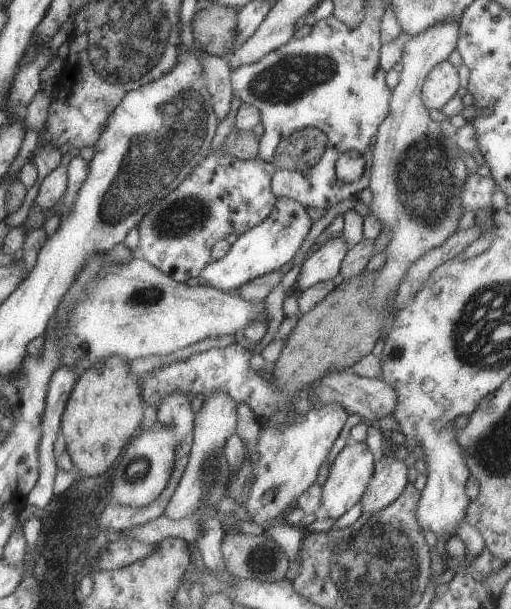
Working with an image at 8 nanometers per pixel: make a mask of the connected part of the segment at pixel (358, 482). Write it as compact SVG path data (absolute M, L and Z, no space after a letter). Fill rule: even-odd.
M348 441L346 445L336 454L335 459L329 467L325 482L321 487L321 504L318 513L320 517L337 519L347 512L353 504L359 501L371 474L373 474L373 456L365 443Z

